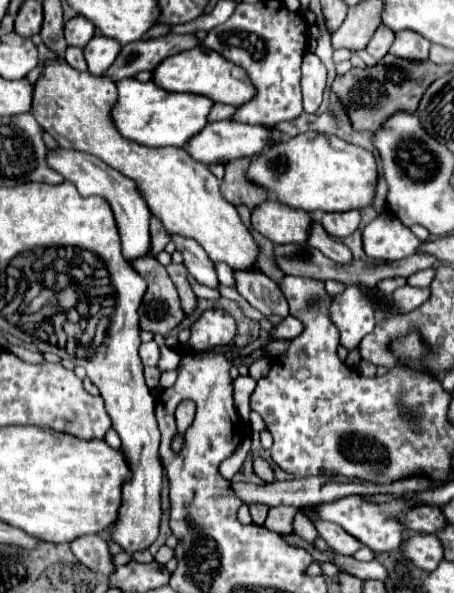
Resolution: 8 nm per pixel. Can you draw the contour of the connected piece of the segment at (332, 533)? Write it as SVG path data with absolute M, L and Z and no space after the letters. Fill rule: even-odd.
M314 521L314 525L316 525L320 537L326 539L326 543L342 555L354 555L362 547L362 543L358 539L354 539L350 533L346 533L340 525L334 525L330 521Z

